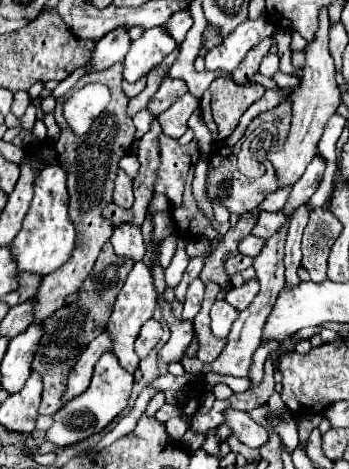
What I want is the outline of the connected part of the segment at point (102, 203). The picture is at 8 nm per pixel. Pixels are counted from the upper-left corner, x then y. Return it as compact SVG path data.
M115 63L105 73L101 75L97 73L97 77L91 79L97 79L109 87L111 101L107 109L93 121L91 129L83 135L75 135L71 129L65 129L65 125L61 125L63 131L59 135L59 141L55 143L55 153L57 153L57 163L67 169L67 189L71 195L69 215L77 229L77 239L71 259L63 263L57 271L53 271L53 275L47 275L41 281L41 287L35 295L37 299L35 321L53 315L57 309L65 305L67 295L77 293L81 289L81 283L89 277L89 271L93 271L93 263L101 253L103 243L113 235L113 223L111 219L103 217L103 209L109 203L113 203L113 183L117 179L117 171L121 169L119 161L131 153L135 139L135 125L133 119L127 115L129 97L123 93L121 87L121 63Z

